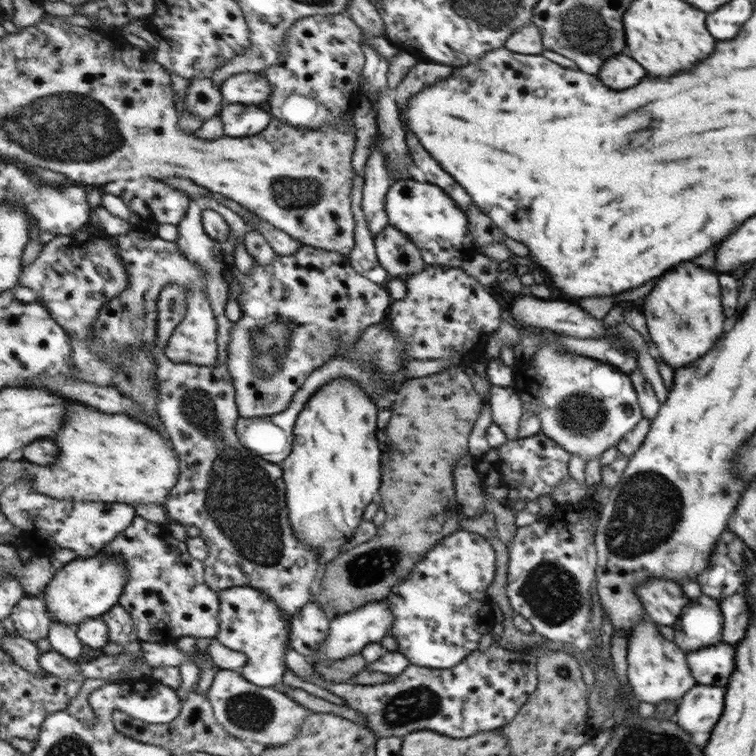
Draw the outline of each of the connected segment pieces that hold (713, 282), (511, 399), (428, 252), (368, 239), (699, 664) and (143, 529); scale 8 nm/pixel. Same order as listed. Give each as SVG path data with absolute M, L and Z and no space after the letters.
M684 262L684 266L664 274L640 308L646 318L650 338L658 348L654 353L675 370L702 358L724 334L718 276L692 262Z
M492 386L487 402L491 416L505 433L507 440L520 440L517 435L520 417L523 415L522 403L512 387Z
M416 177L400 179L391 183L385 198L385 209L389 224L404 231L419 250L424 250L428 265L442 265L459 268L476 254L472 236L468 234L469 220L455 199L442 187Z
M356 174L352 188L352 205L356 218L355 246L347 257L351 265L361 275L367 276L372 282L386 285L390 280L388 271L382 257L379 257L375 250L373 232L368 226L366 215L363 211L363 188L365 179Z
M730 644L710 645L686 652L687 662L698 684L726 687L736 670L734 646Z
M138 515L131 528L102 553L121 556L130 566L130 582L121 604L136 619L144 643L172 643L182 636L211 639L220 634L220 593L207 584L206 562L192 556L187 541L172 537L165 526Z

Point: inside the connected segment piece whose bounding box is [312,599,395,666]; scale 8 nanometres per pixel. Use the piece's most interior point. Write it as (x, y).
(350, 633)

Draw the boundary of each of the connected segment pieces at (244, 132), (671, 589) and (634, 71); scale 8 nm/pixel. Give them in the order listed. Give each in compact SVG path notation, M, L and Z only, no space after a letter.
M227 103L220 115L227 136L236 138L263 133L274 120L269 108L241 103Z
M666 579L644 581L638 589L637 594L648 618L662 626L678 624L684 608L691 602L678 584Z
M616 54L616 58L608 58L597 74L599 79L608 82L608 86L612 86L614 90L636 86L644 76L646 76L646 70L636 60L624 54Z

